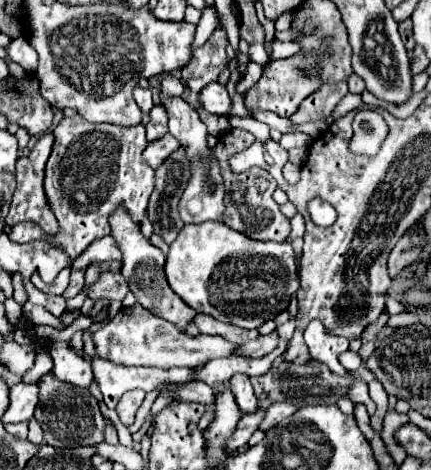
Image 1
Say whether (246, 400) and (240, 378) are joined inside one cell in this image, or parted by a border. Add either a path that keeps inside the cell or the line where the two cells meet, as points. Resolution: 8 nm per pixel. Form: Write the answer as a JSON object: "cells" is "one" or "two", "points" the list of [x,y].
{"cells":"one","points":[[241,394]]}

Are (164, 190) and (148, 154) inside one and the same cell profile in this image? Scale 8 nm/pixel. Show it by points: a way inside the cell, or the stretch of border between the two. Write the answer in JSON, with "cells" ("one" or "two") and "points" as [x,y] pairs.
{"cells":"two","points":[[155,170],[163,164],[163,161],[167,160],[167,157],[171,156],[171,153],[177,151],[181,146]]}

